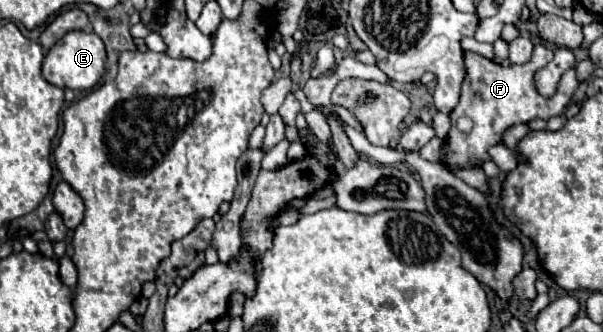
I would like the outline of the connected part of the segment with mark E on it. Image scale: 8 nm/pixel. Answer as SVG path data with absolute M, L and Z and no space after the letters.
M73 30L69 34L65 34L65 38L61 38L61 42L57 42L45 56L43 60L43 78L47 82L51 82L53 86L59 88L71 88L71 90L89 90L93 88L99 78L105 72L105 46L103 40L93 34L93 32L85 32L85 30Z

